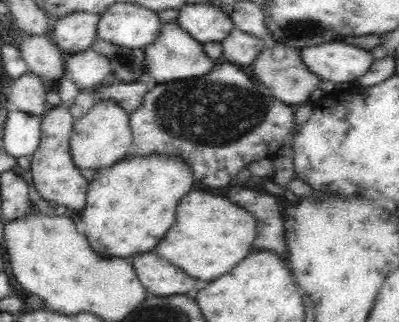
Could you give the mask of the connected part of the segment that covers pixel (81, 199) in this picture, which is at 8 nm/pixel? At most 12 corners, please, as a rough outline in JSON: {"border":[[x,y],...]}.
{"border":[[63,106],[40,121],[29,170],[42,197],[82,209],[90,181],[74,164],[75,120]]}

